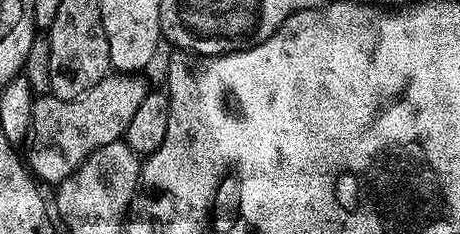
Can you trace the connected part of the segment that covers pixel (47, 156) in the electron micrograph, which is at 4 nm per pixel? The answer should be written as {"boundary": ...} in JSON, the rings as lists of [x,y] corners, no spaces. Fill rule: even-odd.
{"boundary":[[[107,76],[101,78],[85,96],[61,102],[53,96],[35,97],[30,113],[30,132],[24,143],[24,161],[39,183],[57,184],[71,178],[104,144],[119,141],[128,128],[128,120],[140,108],[140,100],[148,93],[148,86],[138,76]]]}

